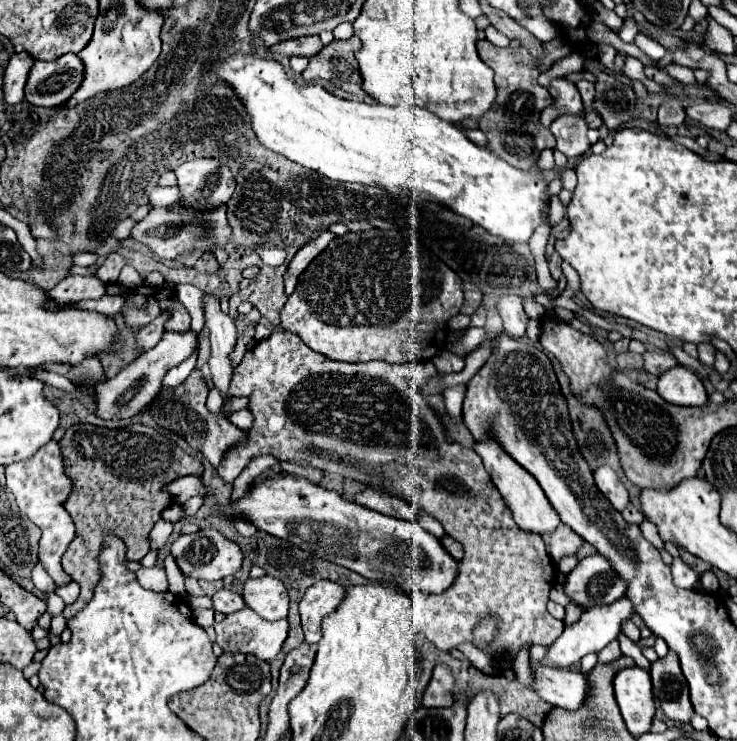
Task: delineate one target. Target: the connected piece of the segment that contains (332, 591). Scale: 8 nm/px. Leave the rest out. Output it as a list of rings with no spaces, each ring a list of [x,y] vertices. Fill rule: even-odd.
[[[319,580],[313,584],[299,604],[301,626],[305,632],[305,642],[317,644],[321,640],[321,622],[325,616],[337,610],[345,598],[345,588],[331,580]]]

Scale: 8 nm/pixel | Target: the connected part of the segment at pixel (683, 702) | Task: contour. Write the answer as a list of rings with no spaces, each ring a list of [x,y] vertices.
[[[669,652],[665,658],[659,658],[651,666],[653,694],[671,720],[689,722],[693,714],[693,706],[689,700],[689,686],[681,672],[679,658],[675,652]]]

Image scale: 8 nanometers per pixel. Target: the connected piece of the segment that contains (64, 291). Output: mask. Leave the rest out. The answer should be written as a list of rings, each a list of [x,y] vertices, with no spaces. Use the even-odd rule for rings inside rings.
[[[67,276],[53,290],[47,292],[47,308],[63,308],[83,298],[101,298],[105,294],[105,282],[97,276]]]

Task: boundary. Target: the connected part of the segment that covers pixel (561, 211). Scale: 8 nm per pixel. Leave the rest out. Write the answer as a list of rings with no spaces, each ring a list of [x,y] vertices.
[[[554,195],[550,201],[550,221],[551,228],[555,228],[557,224],[563,219],[566,214],[566,207],[563,206],[562,202],[559,200],[558,195]]]

